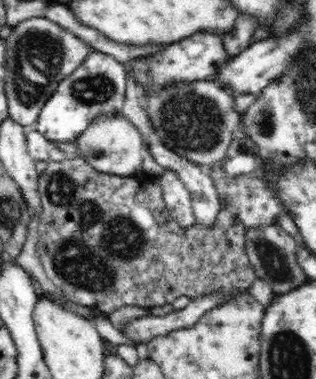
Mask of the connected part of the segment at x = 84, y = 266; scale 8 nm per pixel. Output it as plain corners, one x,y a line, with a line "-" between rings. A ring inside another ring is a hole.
79,156
69,157
67,160
63,160
63,162
49,161
48,163
47,170
39,175
38,180
39,197
41,198
43,212
39,216
39,240
37,240
36,254
42,262
47,277
52,280
57,288
62,290
66,299
72,303
89,308
97,308
107,315
126,306
153,310
154,308
160,309
181,296
186,296
193,300
206,296
209,293
217,292
219,289
223,289
223,292
230,292
234,288
235,292
248,293
248,288
257,278
253,265
250,263
246,253
244,236
246,232
244,231
243,224
237,219
237,213
233,213
230,206
222,206
220,208
213,228
206,228
206,226
197,223
193,224
191,228
182,228
177,223
177,220
173,219
173,216
169,214
162,196
160,183
156,180
152,182
139,182
135,177
119,177
104,174
94,170
93,166
89,165
87,161

